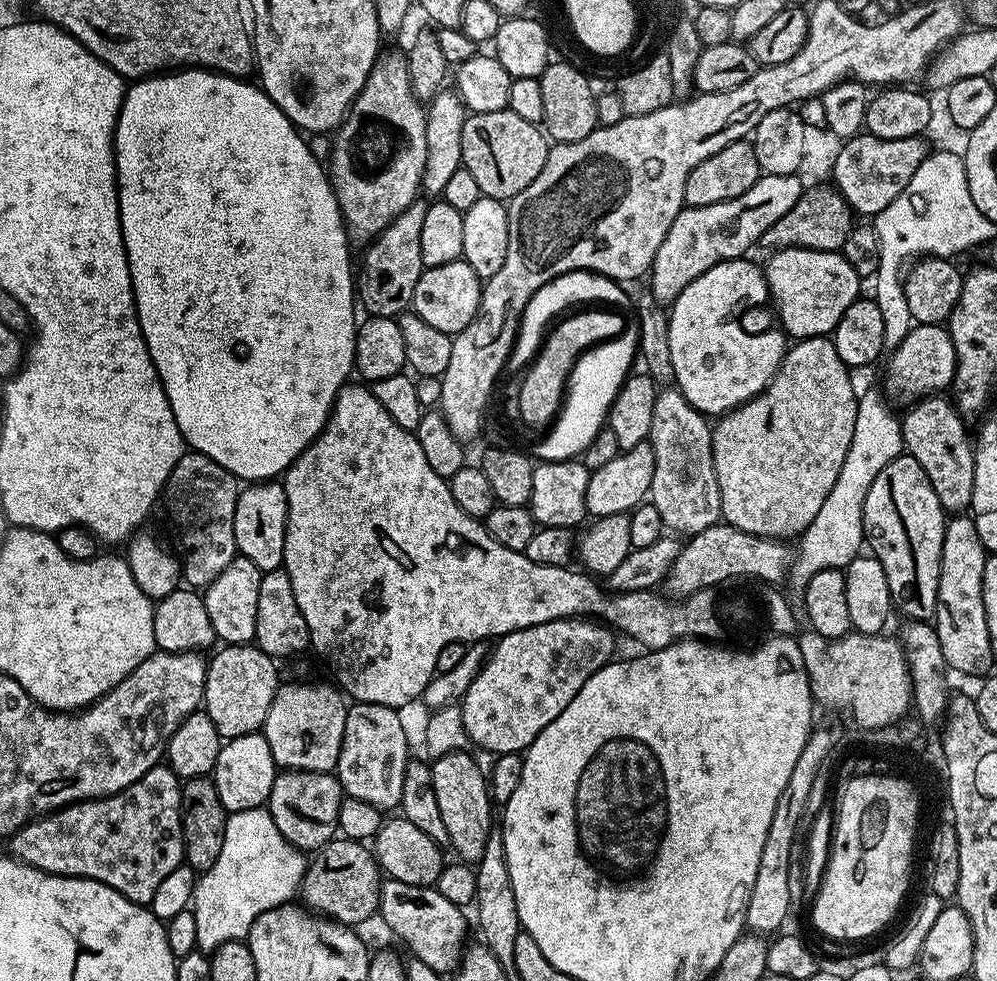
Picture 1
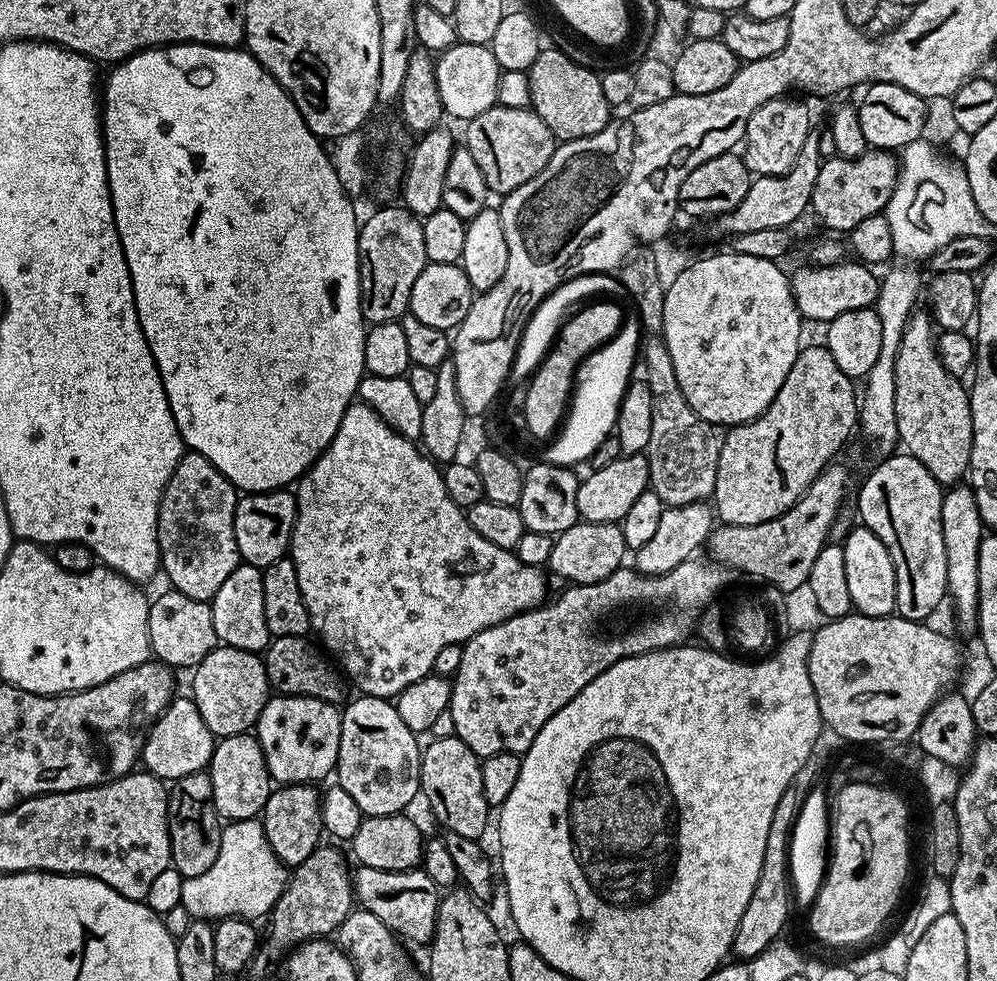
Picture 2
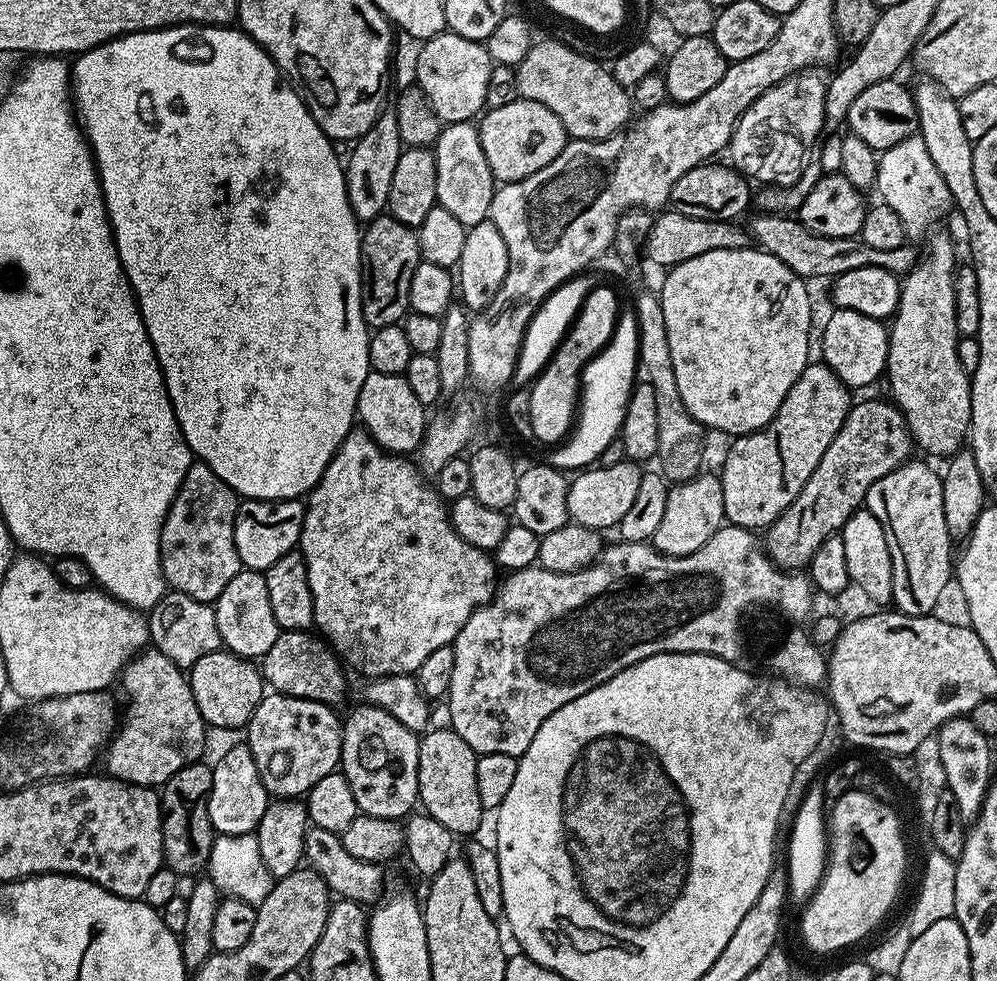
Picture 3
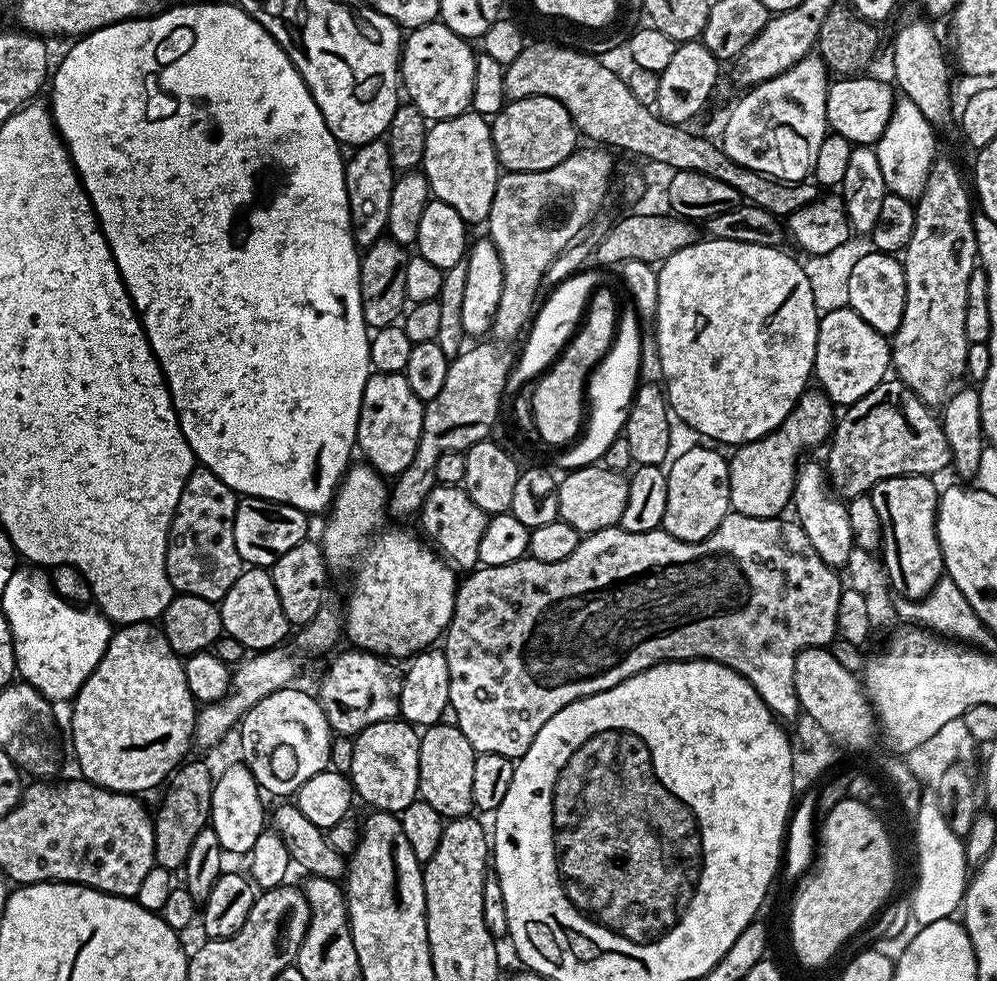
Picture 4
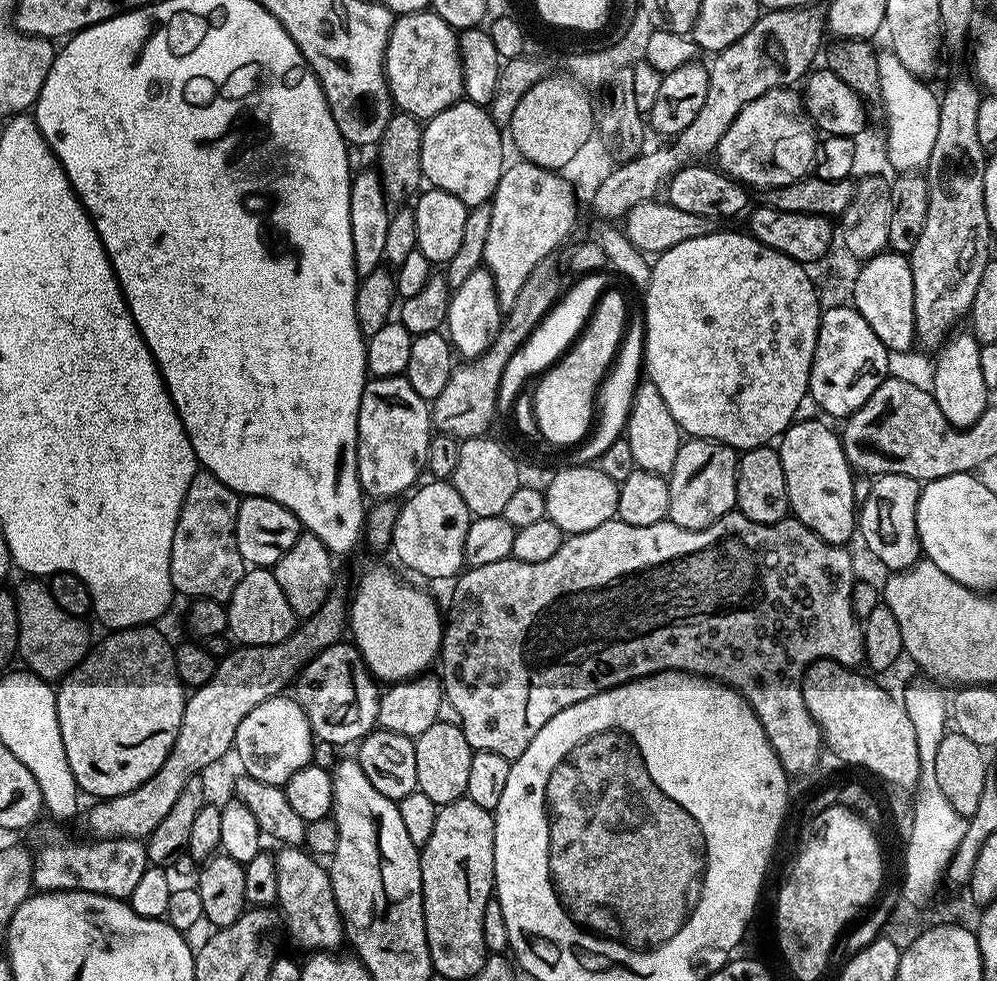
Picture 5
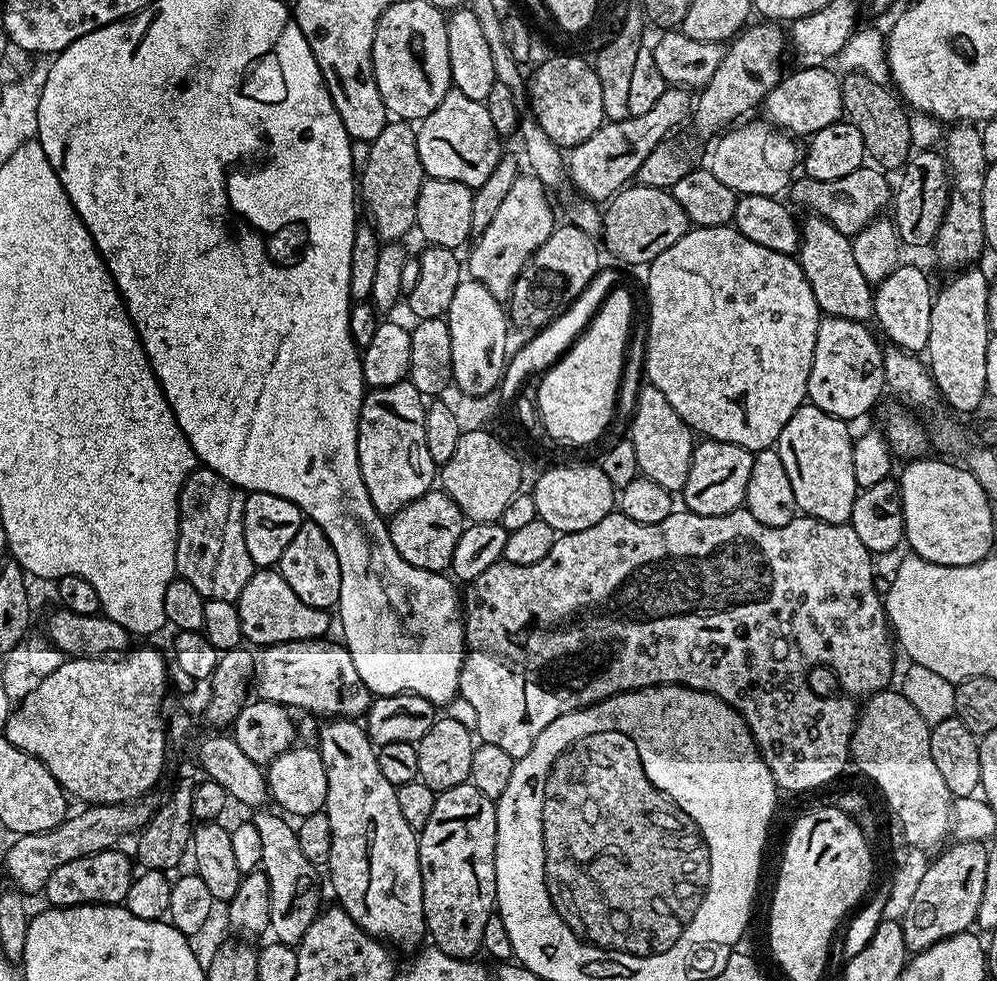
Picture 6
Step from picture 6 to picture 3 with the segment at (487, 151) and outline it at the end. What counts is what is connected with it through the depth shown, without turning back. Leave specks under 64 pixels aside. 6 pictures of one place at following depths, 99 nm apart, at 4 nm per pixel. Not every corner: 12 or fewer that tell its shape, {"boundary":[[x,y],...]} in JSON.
{"boundary":[[472,122],[441,127],[437,205],[467,229],[489,219],[494,181]]}

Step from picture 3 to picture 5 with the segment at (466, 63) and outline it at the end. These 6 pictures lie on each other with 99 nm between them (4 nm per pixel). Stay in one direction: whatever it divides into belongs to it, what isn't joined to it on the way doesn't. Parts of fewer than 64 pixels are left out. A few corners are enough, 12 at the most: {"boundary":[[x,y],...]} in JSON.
{"boundary":[[397,15],[393,105],[421,122],[464,96],[457,29]]}

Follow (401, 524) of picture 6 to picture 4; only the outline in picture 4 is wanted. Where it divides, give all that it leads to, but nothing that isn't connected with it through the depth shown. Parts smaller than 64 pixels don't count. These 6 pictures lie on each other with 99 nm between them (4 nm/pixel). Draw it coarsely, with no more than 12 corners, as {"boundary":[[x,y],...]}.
{"boundary":[[436,484],[423,535],[460,570],[480,564],[489,513],[464,487]]}

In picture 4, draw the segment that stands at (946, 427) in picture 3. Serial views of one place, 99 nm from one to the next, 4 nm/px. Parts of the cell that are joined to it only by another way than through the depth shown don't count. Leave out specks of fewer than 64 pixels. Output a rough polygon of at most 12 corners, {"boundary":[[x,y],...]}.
{"boundary":[[940,154],[902,253],[891,367],[936,406],[966,372],[974,200]]}

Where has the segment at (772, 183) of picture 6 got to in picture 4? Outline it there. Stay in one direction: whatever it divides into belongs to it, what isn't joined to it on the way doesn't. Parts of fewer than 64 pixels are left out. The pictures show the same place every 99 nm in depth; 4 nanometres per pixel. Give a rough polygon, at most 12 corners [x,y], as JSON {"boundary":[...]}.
{"boundary":[[809,54],[736,104],[722,147],[776,180],[813,175],[830,73]]}

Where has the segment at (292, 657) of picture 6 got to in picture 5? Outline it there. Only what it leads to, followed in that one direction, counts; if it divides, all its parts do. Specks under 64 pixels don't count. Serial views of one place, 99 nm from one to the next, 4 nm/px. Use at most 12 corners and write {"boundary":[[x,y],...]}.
{"boundary":[[355,643],[299,671],[294,699],[324,744],[377,727],[381,685]]}

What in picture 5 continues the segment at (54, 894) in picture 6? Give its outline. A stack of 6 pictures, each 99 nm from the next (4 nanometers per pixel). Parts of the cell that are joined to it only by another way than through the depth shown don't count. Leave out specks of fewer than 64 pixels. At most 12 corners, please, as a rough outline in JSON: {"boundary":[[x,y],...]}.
{"boundary":[[81,839],[34,856],[32,887],[127,901],[144,840]]}

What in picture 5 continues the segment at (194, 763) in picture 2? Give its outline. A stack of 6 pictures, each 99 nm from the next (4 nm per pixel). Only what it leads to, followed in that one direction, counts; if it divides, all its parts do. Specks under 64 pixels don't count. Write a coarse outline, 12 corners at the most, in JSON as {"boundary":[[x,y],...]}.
{"boundary":[[156,626],[121,628],[55,689],[81,793],[166,762],[185,685]]}

